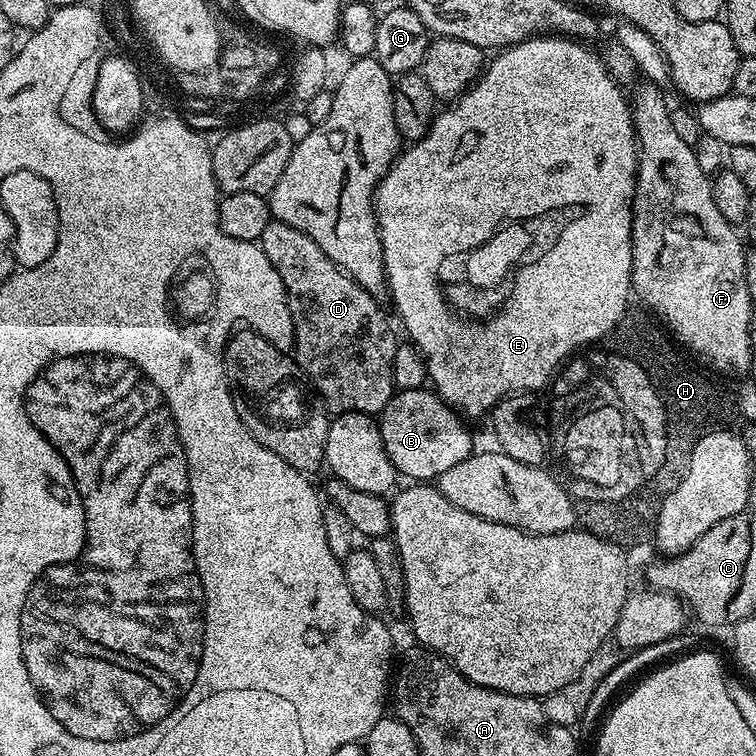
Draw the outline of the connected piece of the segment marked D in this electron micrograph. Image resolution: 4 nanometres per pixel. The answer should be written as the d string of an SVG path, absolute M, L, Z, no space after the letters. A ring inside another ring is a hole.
M273 218L262 230L258 241L260 249L270 258L270 266L278 270L278 278L282 278L282 286L286 290L286 298L290 306L290 314L294 322L294 359L301 373L317 388L319 399L323 400L329 413L366 412L379 414L384 411L388 399L394 394L392 383L392 363L398 337L392 333L388 325L388 316L380 309L381 301L371 296L354 278L347 276L341 268L302 230L294 230L294 226L286 226L286 222Z

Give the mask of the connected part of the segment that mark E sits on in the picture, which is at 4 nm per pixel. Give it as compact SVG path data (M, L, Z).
M537 34L531 39L526 39L520 43L506 47L499 54L487 61L486 67L480 73L476 83L463 92L458 99L451 101L448 108L439 113L432 121L430 130L420 140L409 143L397 155L396 161L389 166L388 173L382 177L380 184L376 188L374 203L376 206L376 225L380 231L380 241L382 242L382 254L384 255L384 279L386 281L386 292L392 295L392 304L396 307L396 312L400 315L400 320L404 323L404 328L408 331L407 339L415 344L420 355L424 357L424 366L428 370L428 380L431 387L439 392L441 398L453 408L463 410L469 417L487 417L495 404L504 399L505 396L513 394L528 394L531 388L540 388L553 379L554 373L577 351L579 344L592 346L595 340L600 340L613 333L617 324L629 311L628 296L633 295L632 290L632 199L636 193L636 161L638 159L638 145L636 142L636 128L632 125L632 110L629 97L625 89L617 84L603 64L599 55L592 52L587 43L576 38L565 38L560 34Z

